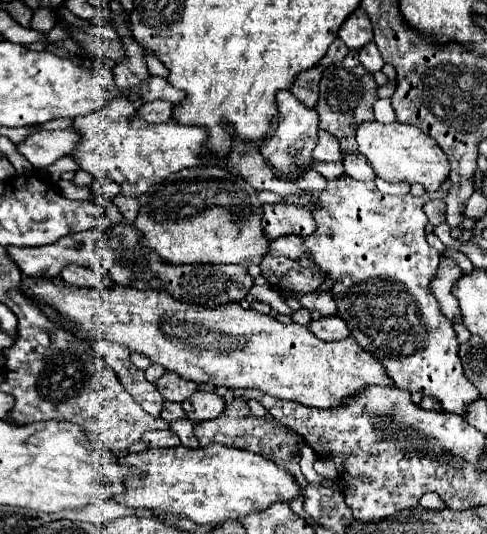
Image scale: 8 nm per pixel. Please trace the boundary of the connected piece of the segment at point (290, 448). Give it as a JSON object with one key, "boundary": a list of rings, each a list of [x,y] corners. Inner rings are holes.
{"boundary":[[[235,398],[231,402],[231,416],[229,414],[221,414],[221,416],[217,416],[213,420],[197,422],[193,426],[193,432],[195,432],[197,440],[199,440],[199,446],[207,446],[211,442],[219,442],[223,446],[235,446],[235,448],[241,448],[241,450],[249,450],[249,452],[261,454],[261,456],[269,458],[271,462],[275,462],[277,466],[281,466],[283,470],[291,472],[293,478],[299,484],[299,498],[291,498],[289,506],[298,516],[301,516],[301,512],[305,512],[303,510],[303,500],[305,500],[303,492],[307,488],[307,480],[299,470],[299,446],[297,446],[301,442],[301,436],[297,436],[295,432],[291,432],[291,430],[287,430],[283,426],[273,426],[265,418],[255,418],[251,414],[247,402],[241,402],[241,398]]]}

